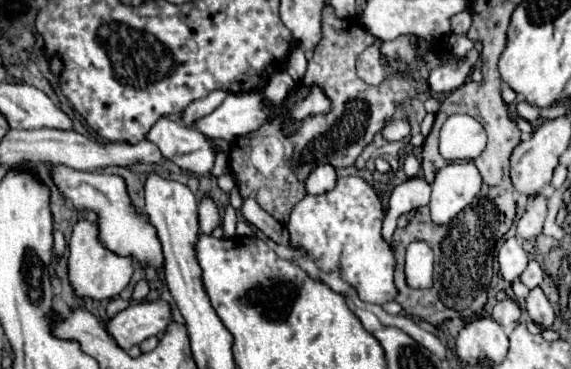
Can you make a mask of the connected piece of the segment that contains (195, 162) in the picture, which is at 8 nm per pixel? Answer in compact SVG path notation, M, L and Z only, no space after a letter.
M162 117L152 125L146 139L156 143L162 155L184 171L210 173L214 167L216 153L208 137L198 133L194 127L186 127L182 123L170 121L168 117Z

